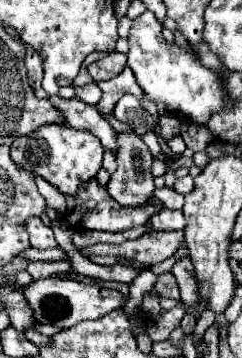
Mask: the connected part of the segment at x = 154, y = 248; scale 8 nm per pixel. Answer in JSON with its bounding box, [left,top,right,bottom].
[79,230,185,264]

